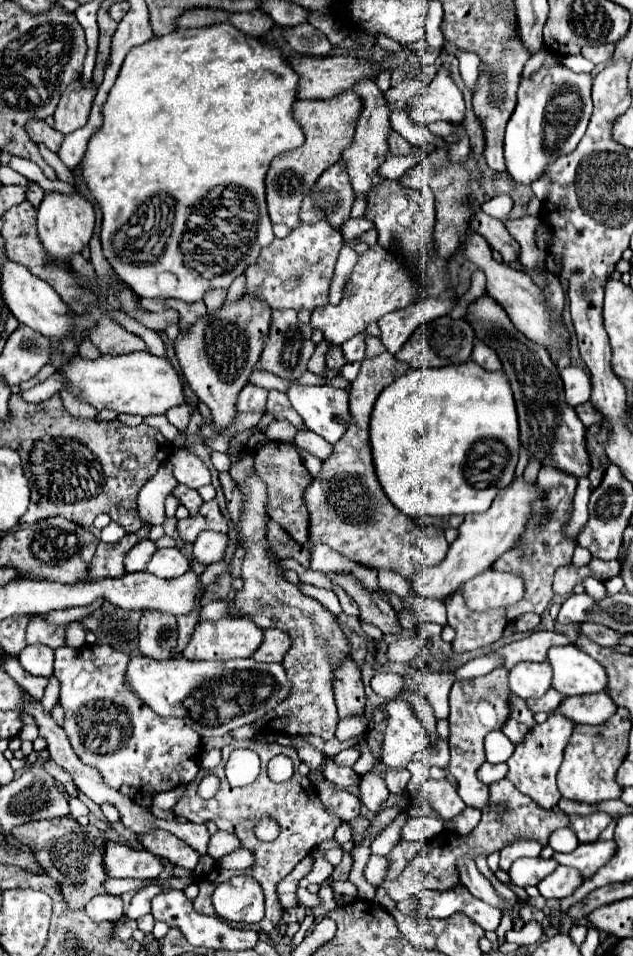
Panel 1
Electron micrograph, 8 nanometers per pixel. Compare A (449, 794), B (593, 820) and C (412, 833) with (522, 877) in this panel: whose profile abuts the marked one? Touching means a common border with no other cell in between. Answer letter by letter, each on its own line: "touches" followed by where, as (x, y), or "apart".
A: apart
B: apart
C: apart

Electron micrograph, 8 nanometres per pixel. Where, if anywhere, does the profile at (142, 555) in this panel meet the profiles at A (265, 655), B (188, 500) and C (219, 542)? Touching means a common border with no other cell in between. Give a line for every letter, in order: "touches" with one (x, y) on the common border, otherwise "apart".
A: apart
B: apart
C: apart

